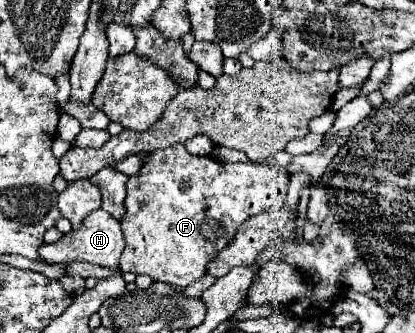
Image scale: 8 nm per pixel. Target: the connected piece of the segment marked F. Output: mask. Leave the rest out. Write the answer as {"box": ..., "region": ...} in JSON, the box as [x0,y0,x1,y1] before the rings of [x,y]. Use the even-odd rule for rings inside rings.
{"box":[120,144,288,288],"region":[[[174,144],[174,146],[168,146],[164,150],[154,150],[150,154],[140,154],[144,156],[144,166],[140,170],[140,174],[136,176],[130,176],[128,182],[126,182],[126,200],[124,200],[124,206],[126,206],[126,212],[124,216],[120,218],[120,226],[122,226],[122,234],[124,234],[124,240],[126,240],[126,248],[122,252],[122,258],[120,258],[120,270],[122,272],[136,272],[136,274],[148,274],[152,280],[158,280],[158,282],[168,282],[172,286],[180,286],[180,288],[186,288],[188,284],[200,280],[202,276],[206,276],[208,272],[208,262],[216,258],[216,254],[228,246],[238,228],[250,218],[250,216],[256,216],[264,210],[270,210],[270,208],[282,208],[284,206],[284,200],[286,200],[286,190],[288,190],[288,172],[286,168],[278,168],[278,166],[272,166],[272,164],[254,164],[254,162],[236,162],[236,164],[228,164],[228,162],[220,162],[212,156],[194,156],[190,154],[184,144]]]}

